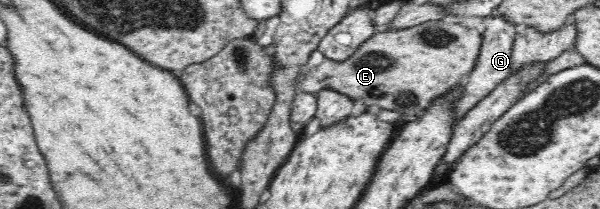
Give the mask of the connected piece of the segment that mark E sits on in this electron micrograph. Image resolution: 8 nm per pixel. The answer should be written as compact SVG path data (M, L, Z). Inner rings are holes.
M443 19L430 20L406 29L387 29L371 35L365 44L344 61L326 59L318 66L310 68L298 88L309 94L316 94L323 88L340 92L351 100L363 100L366 108L375 106L381 110L395 110L409 120L415 120L435 99L447 91L462 86L475 66L482 34L474 28L467 28L459 23L445 23Z

